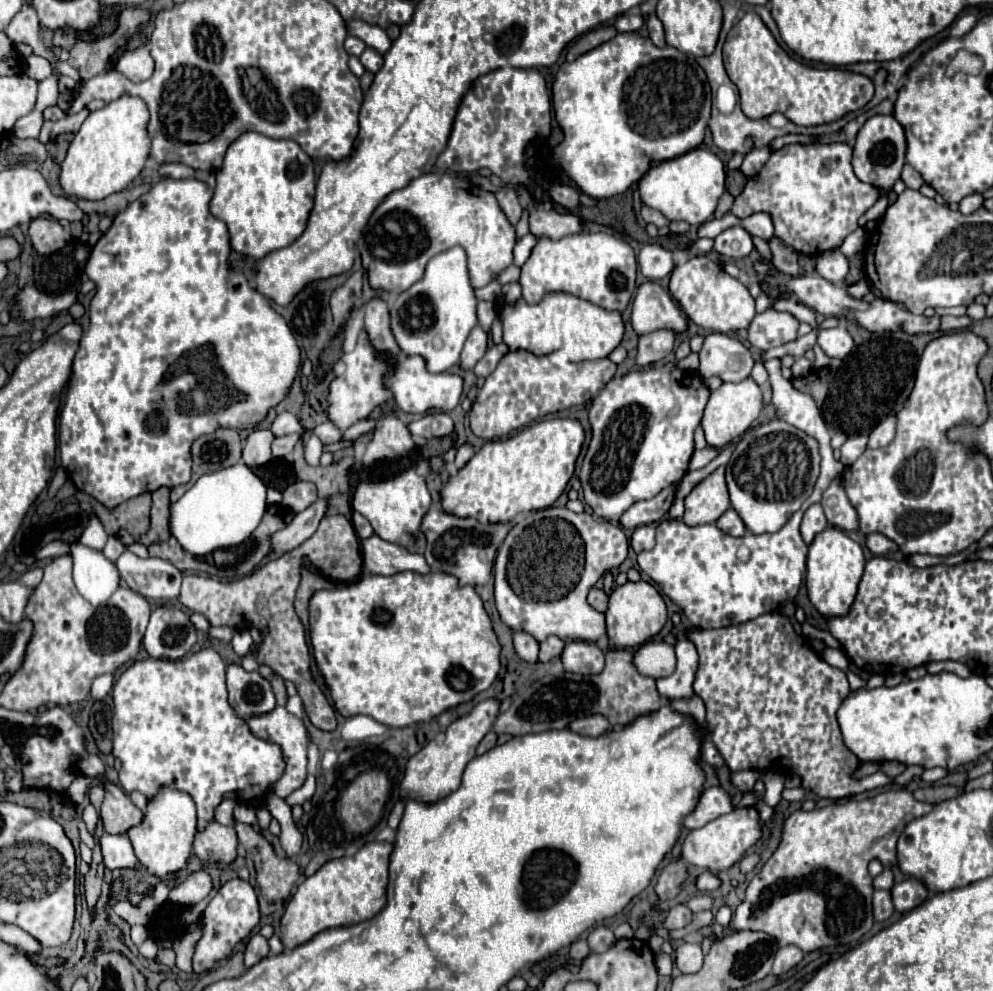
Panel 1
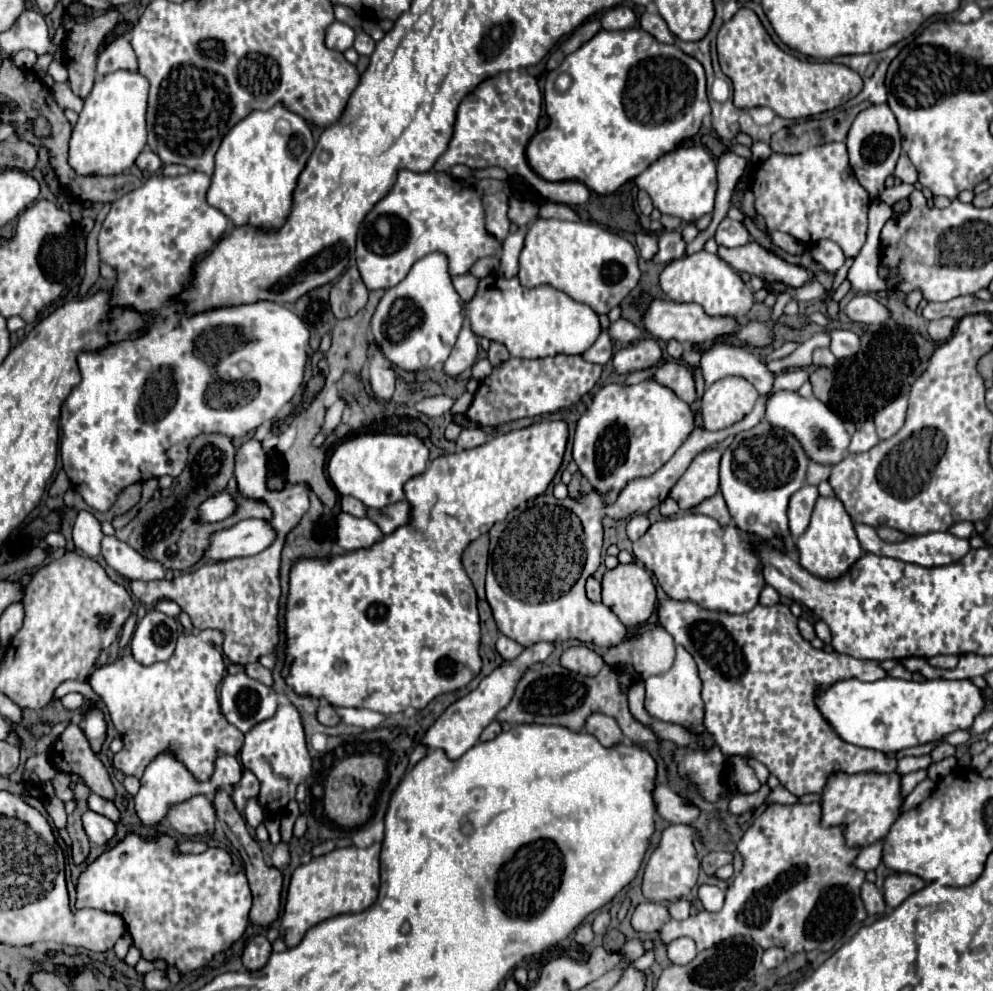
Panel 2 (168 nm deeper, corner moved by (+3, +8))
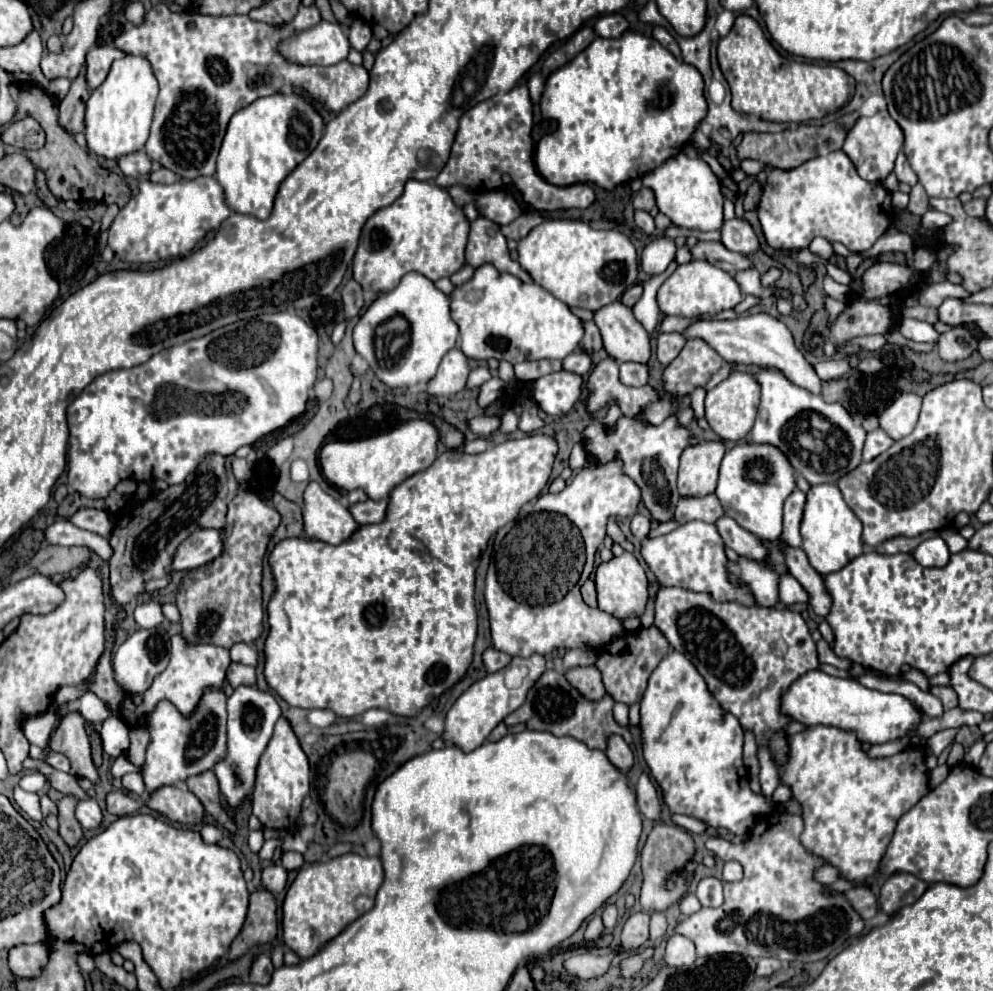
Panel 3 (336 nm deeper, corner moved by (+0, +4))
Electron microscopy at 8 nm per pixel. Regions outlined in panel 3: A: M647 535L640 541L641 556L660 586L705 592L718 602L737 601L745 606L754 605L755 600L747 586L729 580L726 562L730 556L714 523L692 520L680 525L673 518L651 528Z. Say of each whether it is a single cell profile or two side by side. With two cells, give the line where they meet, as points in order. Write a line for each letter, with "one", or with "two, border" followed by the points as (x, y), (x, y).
A: two, border (679, 524), (663, 535), (647, 537)

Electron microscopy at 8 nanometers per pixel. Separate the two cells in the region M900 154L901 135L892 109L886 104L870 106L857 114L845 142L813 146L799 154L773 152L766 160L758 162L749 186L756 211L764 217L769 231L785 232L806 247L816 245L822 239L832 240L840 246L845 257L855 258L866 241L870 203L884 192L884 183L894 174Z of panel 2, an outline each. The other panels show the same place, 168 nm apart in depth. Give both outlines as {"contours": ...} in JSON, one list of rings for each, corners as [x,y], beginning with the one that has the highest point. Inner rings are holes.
{"contours":[[[[880,104],[860,111],[847,134],[845,144],[849,154],[849,164],[858,183],[866,190],[868,199],[878,200],[884,192],[886,179],[894,174],[901,154],[899,125],[892,109],[886,104]]],[[[845,142],[813,146],[799,154],[773,152],[766,160],[756,164],[752,179],[749,187],[754,195],[756,211],[764,217],[769,231],[785,232],[806,247],[816,245],[822,239],[832,240],[840,246],[845,257],[855,258],[860,253],[867,237],[871,200],[851,169]]]]}

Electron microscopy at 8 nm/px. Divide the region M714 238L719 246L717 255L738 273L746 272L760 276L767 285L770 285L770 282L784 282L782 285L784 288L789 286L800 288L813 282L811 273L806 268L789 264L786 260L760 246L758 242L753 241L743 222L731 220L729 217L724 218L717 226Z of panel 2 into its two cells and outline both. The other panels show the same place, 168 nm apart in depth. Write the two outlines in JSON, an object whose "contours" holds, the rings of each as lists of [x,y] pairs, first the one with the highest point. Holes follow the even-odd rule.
{"contours":[[[[729,217],[724,218],[717,226],[714,238],[718,246],[726,248],[744,246],[752,240],[743,222],[731,220]]],[[[753,240],[735,248],[719,246],[717,255],[734,271],[760,276],[767,285],[770,282],[784,282],[784,288],[800,288],[813,282],[806,268],[789,264]]]]}

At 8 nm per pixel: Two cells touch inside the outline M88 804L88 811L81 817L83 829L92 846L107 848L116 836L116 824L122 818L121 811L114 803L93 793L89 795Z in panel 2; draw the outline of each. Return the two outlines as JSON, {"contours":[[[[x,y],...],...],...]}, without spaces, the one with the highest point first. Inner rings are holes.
{"contours":[[[[90,793],[88,804],[89,810],[97,812],[101,816],[105,816],[112,820],[112,822],[115,822],[115,824],[118,824],[122,818],[121,811],[114,803],[109,802],[109,800],[104,800],[104,798],[100,798],[97,794]]],[[[89,809],[82,815],[81,821],[92,846],[96,848],[107,848],[111,846],[110,842],[116,836],[115,822]]]]}

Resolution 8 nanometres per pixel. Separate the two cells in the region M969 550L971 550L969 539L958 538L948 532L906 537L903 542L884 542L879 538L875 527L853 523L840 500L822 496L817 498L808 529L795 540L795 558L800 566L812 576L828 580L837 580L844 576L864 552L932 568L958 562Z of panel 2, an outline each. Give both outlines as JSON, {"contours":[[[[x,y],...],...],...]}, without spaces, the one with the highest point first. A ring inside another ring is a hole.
{"contours":[[[[819,496],[812,512],[808,529],[795,540],[795,558],[800,566],[812,576],[821,579],[837,580],[850,570],[850,567],[863,556],[852,519],[837,498]]],[[[853,523],[853,525],[856,537],[858,537],[864,552],[871,552],[872,554],[879,556],[895,558],[896,560],[901,560],[901,562],[918,564],[918,566],[932,568],[933,566],[952,564],[952,562],[958,562],[958,560],[961,560],[961,558],[971,550],[969,539],[958,538],[958,536],[949,534],[948,532],[936,532],[911,536],[906,537],[903,542],[889,543],[884,542],[884,540],[879,538],[875,527],[861,523]]]]}

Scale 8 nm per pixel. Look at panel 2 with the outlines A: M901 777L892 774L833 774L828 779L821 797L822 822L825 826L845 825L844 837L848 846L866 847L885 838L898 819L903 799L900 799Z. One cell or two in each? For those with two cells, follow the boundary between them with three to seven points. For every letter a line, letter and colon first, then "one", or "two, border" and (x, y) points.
A: one

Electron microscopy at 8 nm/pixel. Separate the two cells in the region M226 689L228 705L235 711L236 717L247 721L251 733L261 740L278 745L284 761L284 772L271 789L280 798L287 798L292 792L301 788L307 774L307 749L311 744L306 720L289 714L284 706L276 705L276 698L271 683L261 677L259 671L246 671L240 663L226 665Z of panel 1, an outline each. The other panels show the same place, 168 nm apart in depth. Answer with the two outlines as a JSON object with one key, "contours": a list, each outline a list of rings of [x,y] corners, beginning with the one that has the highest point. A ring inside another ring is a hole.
{"contours":[[[[240,663],[226,665],[226,689],[228,705],[243,721],[262,717],[276,708],[271,683],[262,678],[259,671],[244,670]]],[[[276,705],[270,713],[263,714],[262,717],[250,718],[247,721],[251,733],[261,740],[278,745],[281,749],[284,761],[284,772],[277,782],[272,783],[271,789],[280,798],[287,798],[292,792],[301,788],[305,782],[307,774],[307,749],[311,744],[310,732],[308,732],[306,720],[296,718],[289,714],[284,706]]]]}

